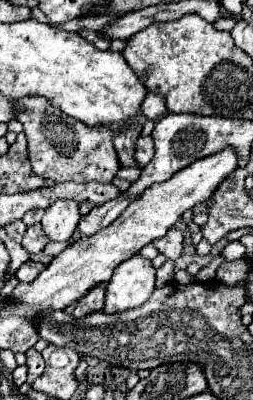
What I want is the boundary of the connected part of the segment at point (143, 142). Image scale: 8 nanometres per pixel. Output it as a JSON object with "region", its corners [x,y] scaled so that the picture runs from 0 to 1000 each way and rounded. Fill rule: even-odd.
{"region":[[[553,340],[538,355],[538,400],[553,400],[553,415],[585,410],[609,390],[609,355],[593,340]]]}

